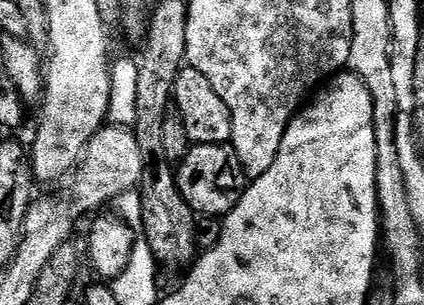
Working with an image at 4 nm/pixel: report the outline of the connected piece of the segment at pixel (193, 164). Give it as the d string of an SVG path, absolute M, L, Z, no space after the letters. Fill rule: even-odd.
M190 144L185 158L176 166L177 186L187 199L187 207L198 218L223 219L239 203L245 194L247 178L235 155L232 144L194 145Z

